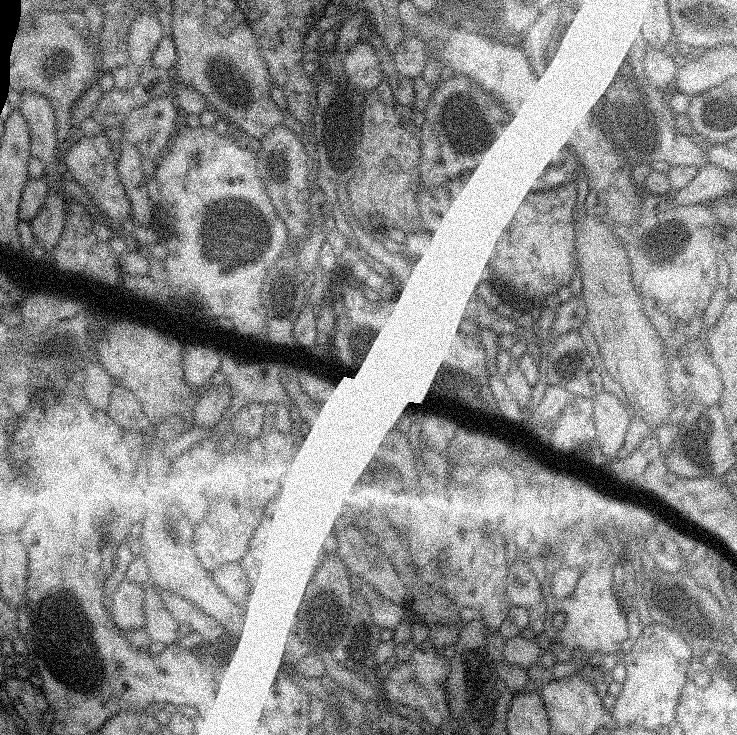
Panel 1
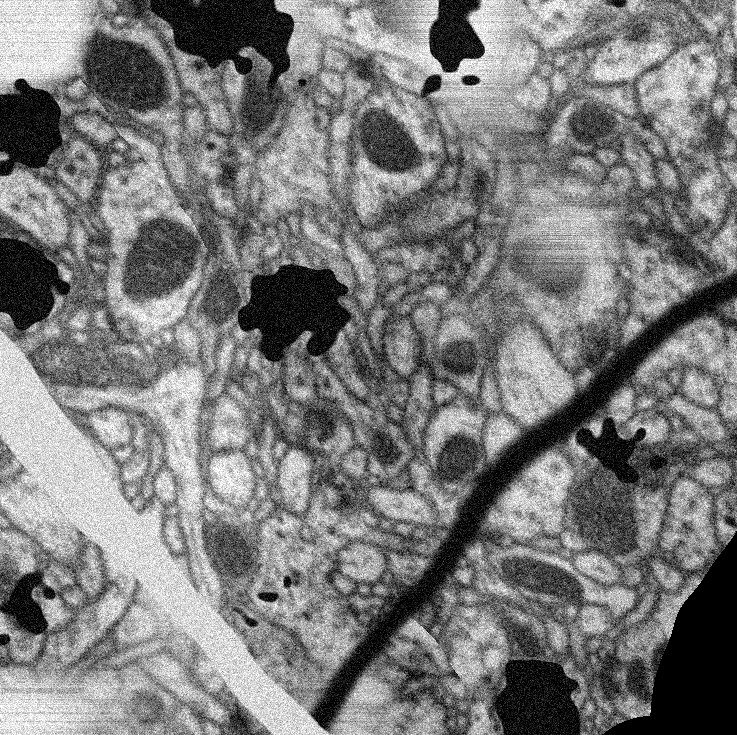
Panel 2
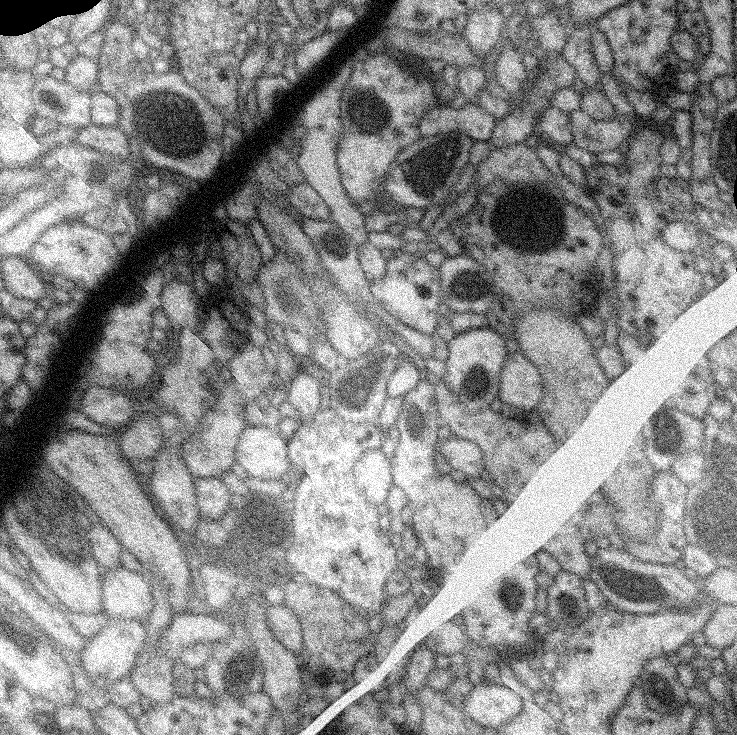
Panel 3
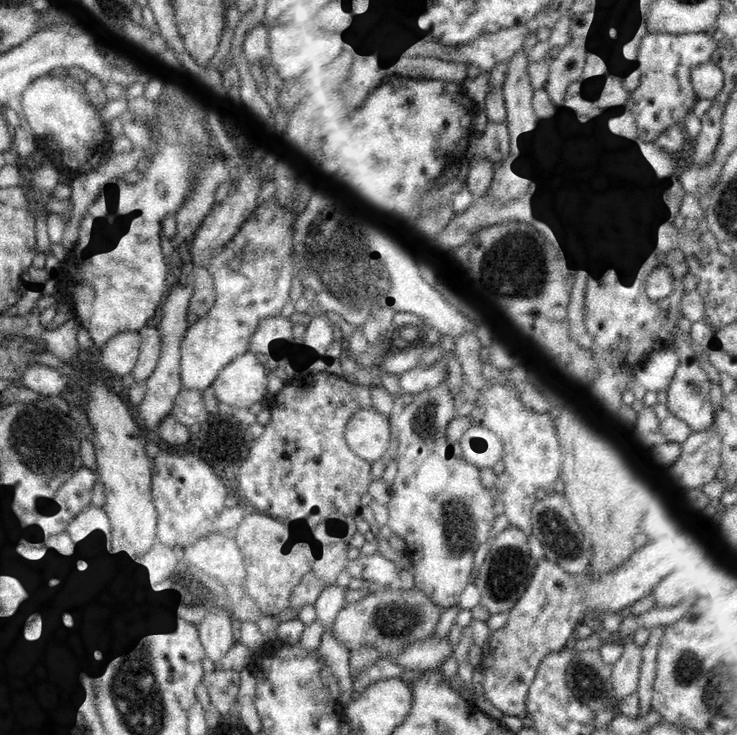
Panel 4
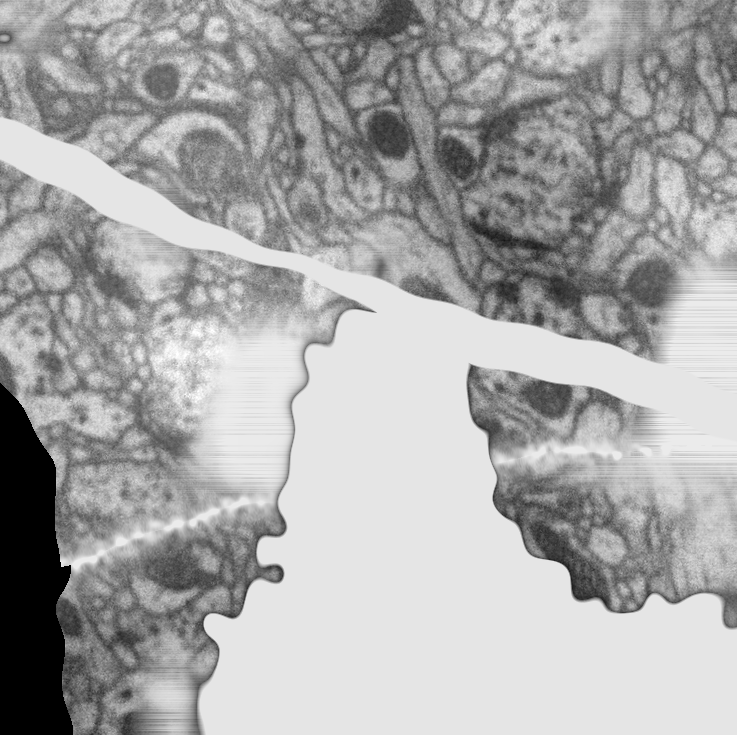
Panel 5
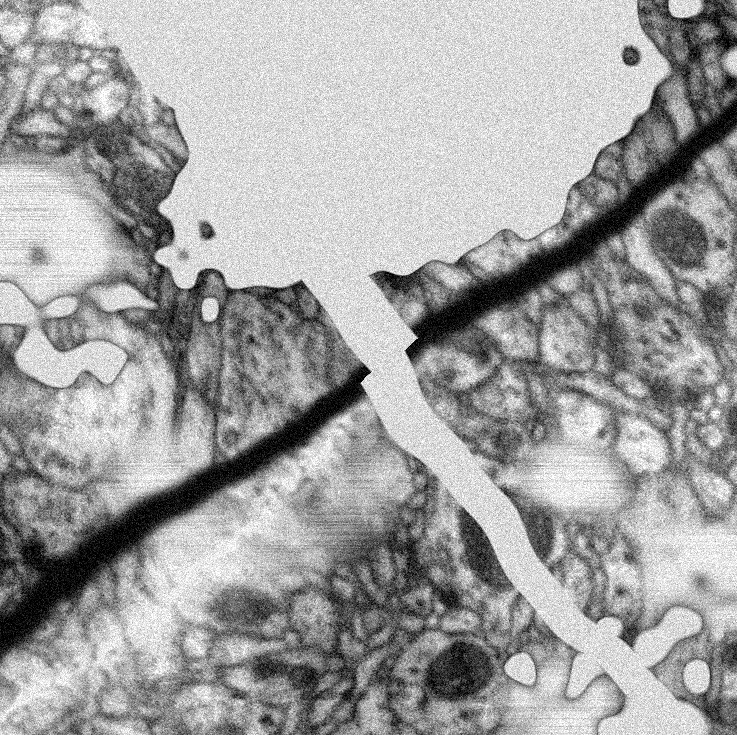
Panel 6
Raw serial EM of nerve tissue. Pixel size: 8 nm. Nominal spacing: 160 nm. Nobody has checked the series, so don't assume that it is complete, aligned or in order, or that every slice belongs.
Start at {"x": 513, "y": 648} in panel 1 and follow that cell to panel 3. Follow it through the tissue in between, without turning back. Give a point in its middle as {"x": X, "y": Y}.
{"x": 490, "y": 705}

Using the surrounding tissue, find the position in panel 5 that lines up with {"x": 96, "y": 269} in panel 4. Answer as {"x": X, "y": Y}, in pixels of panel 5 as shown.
{"x": 187, "y": 384}

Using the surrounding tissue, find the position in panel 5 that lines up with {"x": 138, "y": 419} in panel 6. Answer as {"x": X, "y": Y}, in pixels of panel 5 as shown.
{"x": 200, "y": 408}

